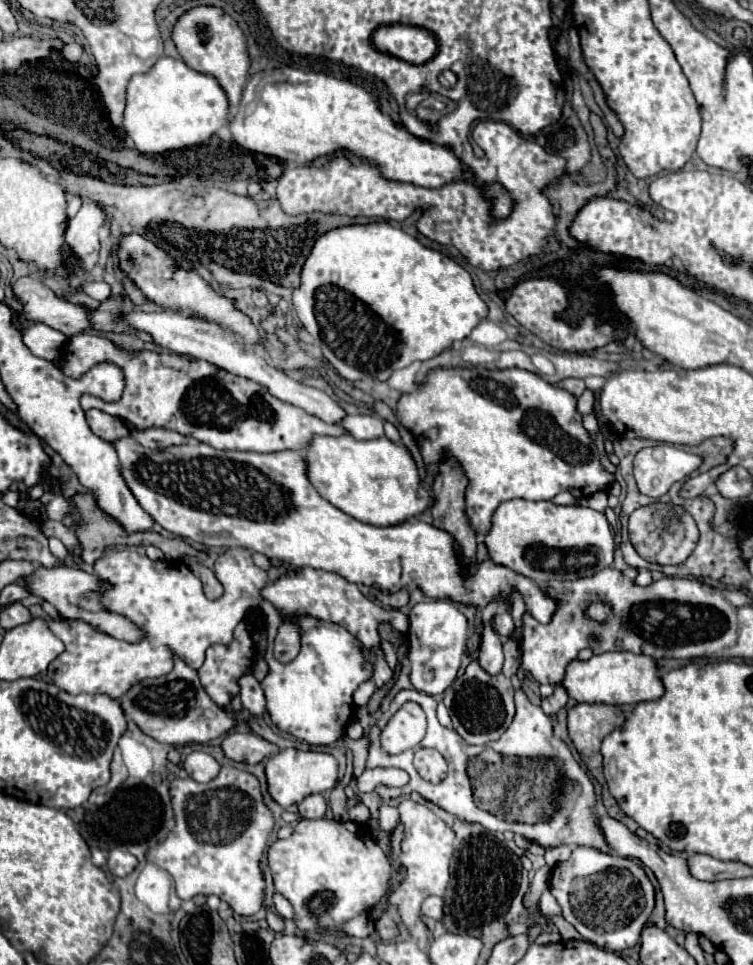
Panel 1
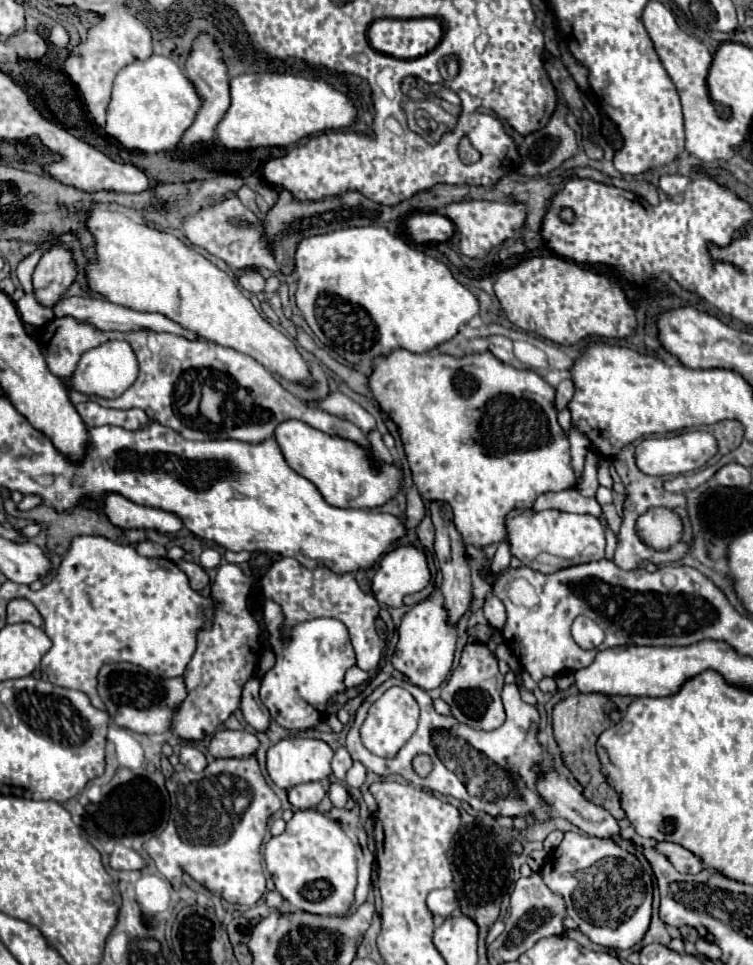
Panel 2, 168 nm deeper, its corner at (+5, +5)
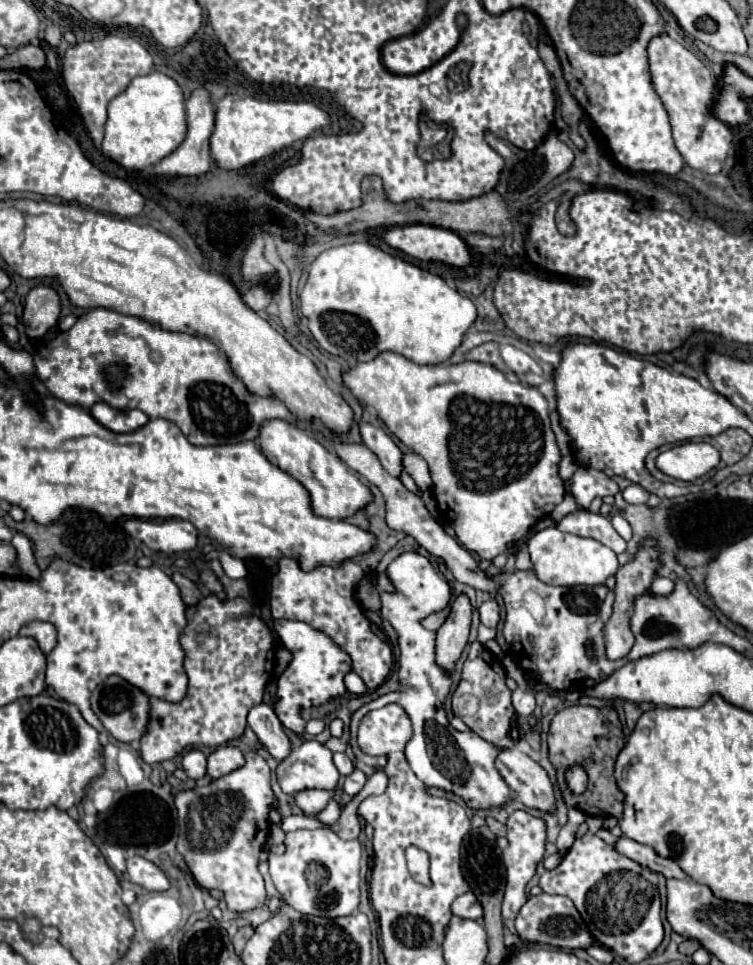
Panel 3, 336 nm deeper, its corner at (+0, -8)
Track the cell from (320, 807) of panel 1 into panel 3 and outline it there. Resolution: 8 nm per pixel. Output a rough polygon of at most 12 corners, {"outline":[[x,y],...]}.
{"outline":[[330,791],[296,793],[304,815],[318,815],[326,807]]}

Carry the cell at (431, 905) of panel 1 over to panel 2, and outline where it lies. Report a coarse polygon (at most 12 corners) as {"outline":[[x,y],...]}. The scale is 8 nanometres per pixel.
{"outline":[[453,888],[433,890],[427,906],[447,918],[459,908]]}

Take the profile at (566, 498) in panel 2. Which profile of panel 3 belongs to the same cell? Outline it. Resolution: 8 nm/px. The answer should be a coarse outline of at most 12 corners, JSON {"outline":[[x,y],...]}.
{"outline":[[586,509],[562,521],[544,515],[530,533],[556,527],[580,537],[592,537],[614,553],[626,549],[610,519]]}

